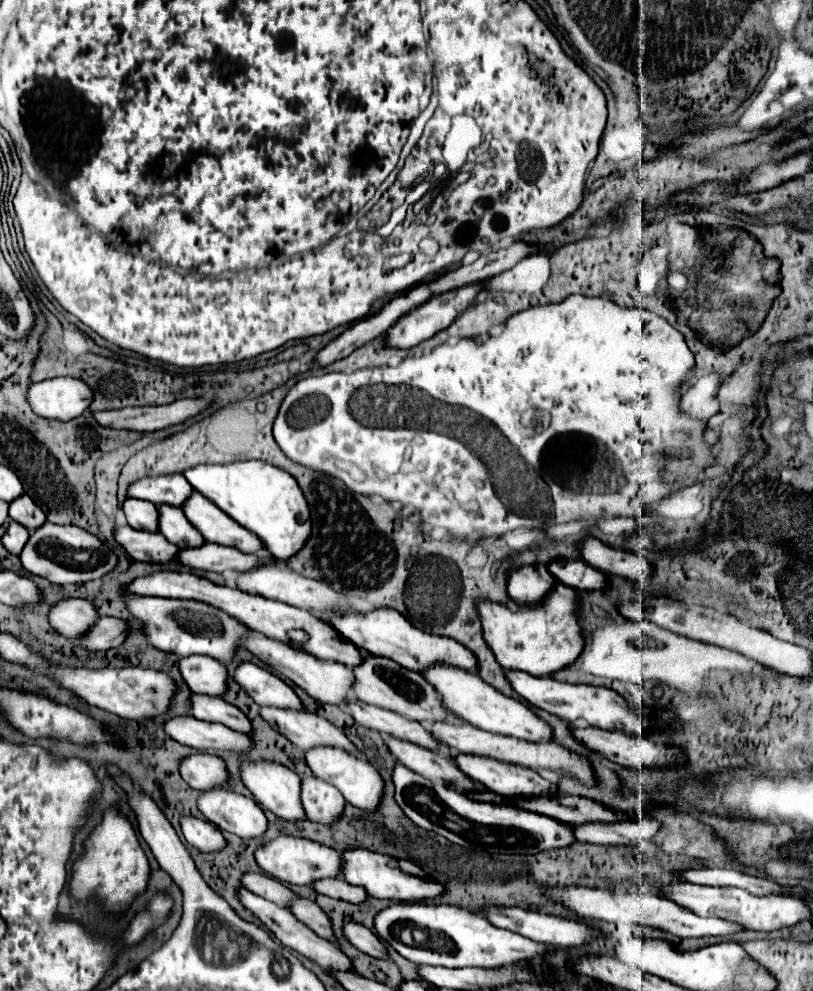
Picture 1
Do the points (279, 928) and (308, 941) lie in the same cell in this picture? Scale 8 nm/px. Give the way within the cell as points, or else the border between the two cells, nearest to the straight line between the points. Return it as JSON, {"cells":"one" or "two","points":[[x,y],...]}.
{"cells":"one","points":[[280,932]]}

